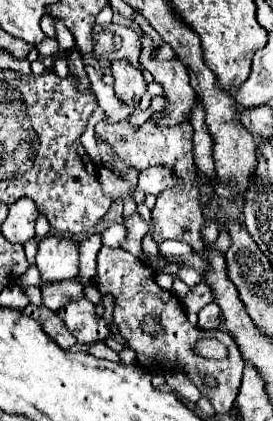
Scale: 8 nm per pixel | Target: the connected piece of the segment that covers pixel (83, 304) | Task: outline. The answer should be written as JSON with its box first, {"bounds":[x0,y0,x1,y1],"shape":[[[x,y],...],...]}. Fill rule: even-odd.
{"bounds":[57,298,111,344],"shape":[[[87,298],[69,302],[69,306],[57,310],[57,316],[79,344],[93,344],[111,336],[105,320],[95,320],[95,304]]]}

